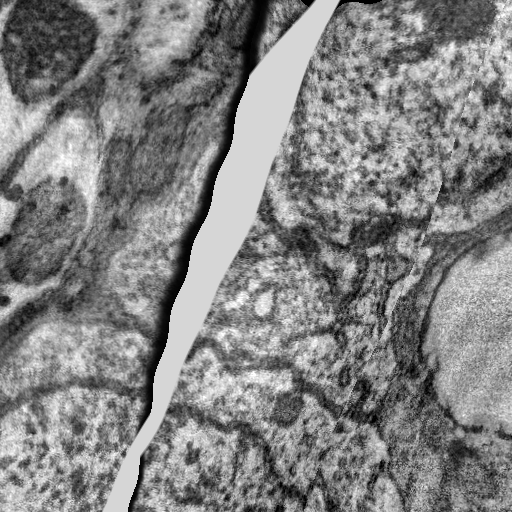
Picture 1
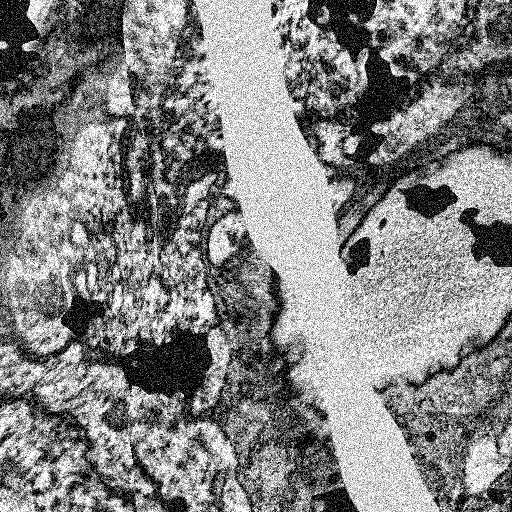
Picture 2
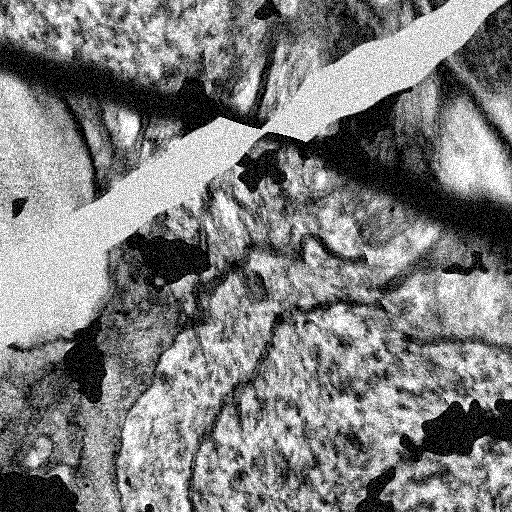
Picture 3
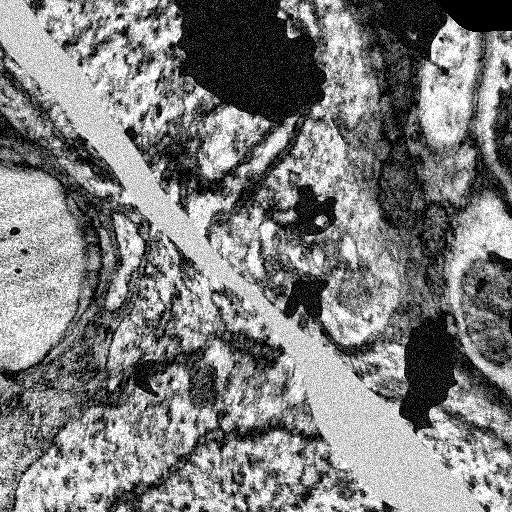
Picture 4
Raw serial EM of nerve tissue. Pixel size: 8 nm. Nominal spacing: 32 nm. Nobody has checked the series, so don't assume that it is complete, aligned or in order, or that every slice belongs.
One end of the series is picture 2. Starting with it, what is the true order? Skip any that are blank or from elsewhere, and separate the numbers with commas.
2, 1, 3, 4

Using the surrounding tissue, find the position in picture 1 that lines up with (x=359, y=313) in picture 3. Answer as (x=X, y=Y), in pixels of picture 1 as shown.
(x=171, y=423)

